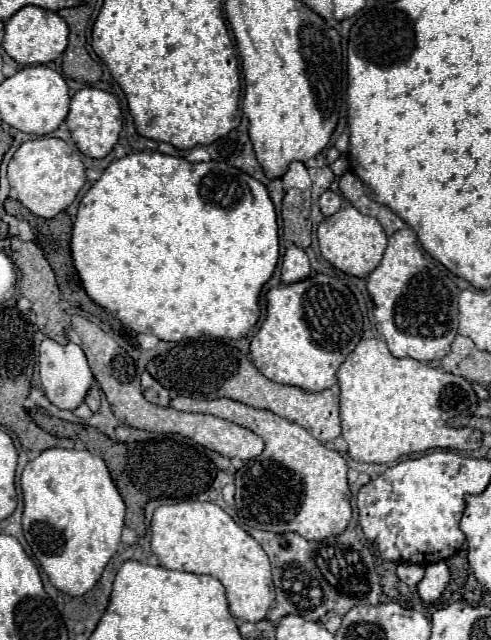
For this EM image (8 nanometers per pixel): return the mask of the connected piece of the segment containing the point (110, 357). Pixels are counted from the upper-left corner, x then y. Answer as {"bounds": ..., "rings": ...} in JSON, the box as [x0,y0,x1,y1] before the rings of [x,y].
{"bounds":[71,315,263,461],"rings":[[[81,315],[71,317],[71,327],[79,335],[79,339],[83,343],[81,347],[85,351],[85,355],[89,357],[91,371],[93,371],[97,383],[101,385],[107,401],[111,403],[111,411],[115,413],[115,417],[121,423],[135,427],[135,429],[153,431],[153,433],[181,433],[183,437],[189,437],[195,443],[199,443],[211,451],[217,451],[227,457],[239,457],[243,461],[261,455],[263,439],[247,427],[241,427],[237,423],[231,423],[231,421],[225,421],[225,419],[219,419],[213,415],[185,413],[185,411],[175,411],[173,407],[159,407],[159,405],[149,403],[141,393],[135,361],[129,357],[129,353],[125,349],[121,349],[117,345],[117,341],[111,335],[107,335],[101,327],[97,327],[95,323],[91,323],[89,319],[85,319]]]}

